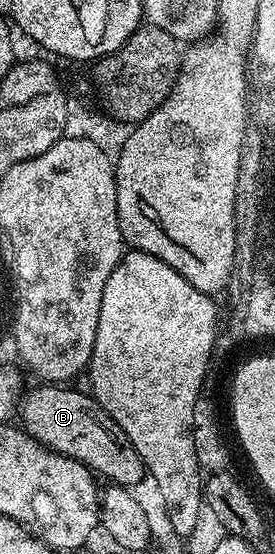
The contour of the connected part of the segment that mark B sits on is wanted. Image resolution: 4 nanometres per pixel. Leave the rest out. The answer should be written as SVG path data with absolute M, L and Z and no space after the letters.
M40 384L37 390L32 390L29 394L27 391L18 410L23 429L48 449L78 460L93 475L101 479L109 478L106 480L117 486L136 488L146 478L146 467L134 444L130 444L130 436L118 428L118 424L96 403L91 393L84 391L83 394L80 390L68 389L72 388L60 384Z

